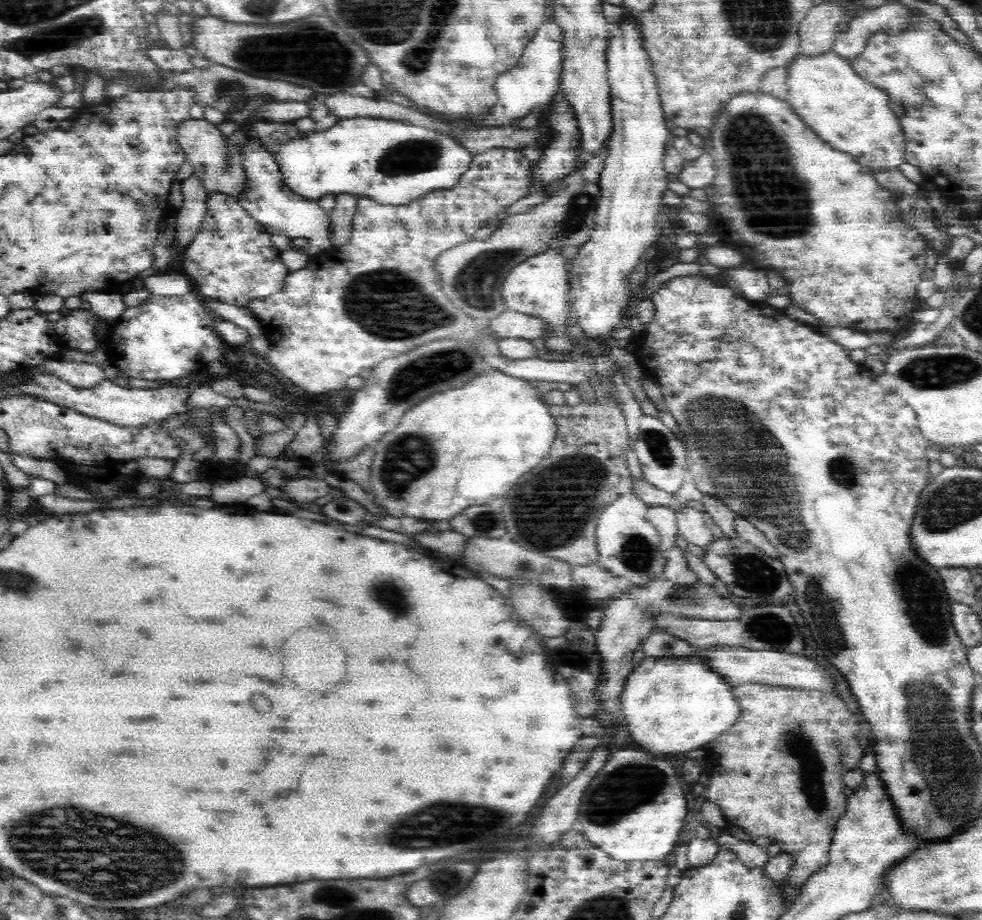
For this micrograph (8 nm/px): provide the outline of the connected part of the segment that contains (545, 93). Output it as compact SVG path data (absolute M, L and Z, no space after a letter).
M548 19L540 25L536 36L532 38L532 41L525 47L524 53L521 54L517 66L500 74L496 80L494 90L498 92L498 96L502 100L502 110L498 110L498 106L490 110L488 116L480 118L482 124L486 128L494 129L494 126L498 126L499 129L506 127L508 122L512 122L516 118L524 118L526 114L530 114L536 104L538 104L537 107L546 106L561 87L564 48L560 25L556 25L552 19Z

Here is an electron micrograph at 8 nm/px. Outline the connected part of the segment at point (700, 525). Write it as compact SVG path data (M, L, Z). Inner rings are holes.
M684 503L683 508L676 514L676 521L678 522L678 534L684 536L690 544L702 547L704 550L713 544L714 534L705 524L702 512Z

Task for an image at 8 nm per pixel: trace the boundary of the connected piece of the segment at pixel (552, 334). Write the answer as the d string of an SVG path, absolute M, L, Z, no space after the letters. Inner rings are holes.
M555 247L552 250L546 250L544 254L532 255L526 262L522 262L515 266L506 277L504 284L500 287L501 295L503 296L504 305L508 310L514 312L526 313L529 316L540 317L540 320L546 320L548 324L548 336L546 336L546 350L550 352L560 352L560 354L566 354L570 348L572 348L572 338L568 336L566 332L566 318L568 318L568 308L570 308L570 300L568 300L568 294L570 294L571 285L567 276L567 264L569 259L562 252L560 248L558 250Z

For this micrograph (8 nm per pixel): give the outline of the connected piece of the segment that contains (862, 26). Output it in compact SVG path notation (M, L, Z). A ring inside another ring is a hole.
M888 3L872 9L863 9L862 15L849 22L847 32L841 33L830 52L850 61L864 51L868 40L877 32L902 32L909 26L914 11L904 4Z

